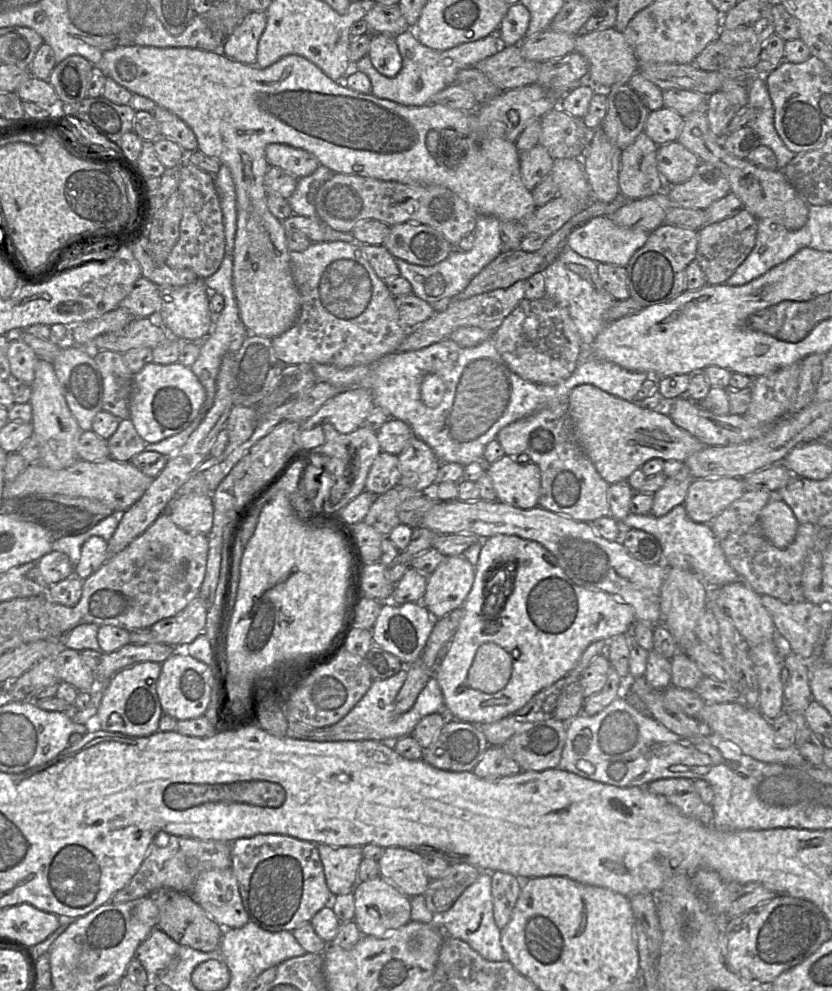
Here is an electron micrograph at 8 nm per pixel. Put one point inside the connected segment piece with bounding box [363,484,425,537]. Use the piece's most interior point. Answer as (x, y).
(382, 515)

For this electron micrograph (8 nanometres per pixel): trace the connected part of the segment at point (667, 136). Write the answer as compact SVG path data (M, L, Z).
M662 108L650 111L646 119L644 133L658 146L677 141L684 117L676 111Z

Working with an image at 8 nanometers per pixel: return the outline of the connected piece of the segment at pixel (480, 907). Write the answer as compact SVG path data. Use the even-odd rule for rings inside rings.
M482 872L457 899L454 905L444 913L434 915L426 906L423 895L410 898L411 920L426 924L438 924L445 934L461 939L488 961L505 961L506 954L501 945L502 930L495 923L493 913L491 873Z

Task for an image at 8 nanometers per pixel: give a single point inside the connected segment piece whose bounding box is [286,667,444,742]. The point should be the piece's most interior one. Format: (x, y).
(374, 717)

